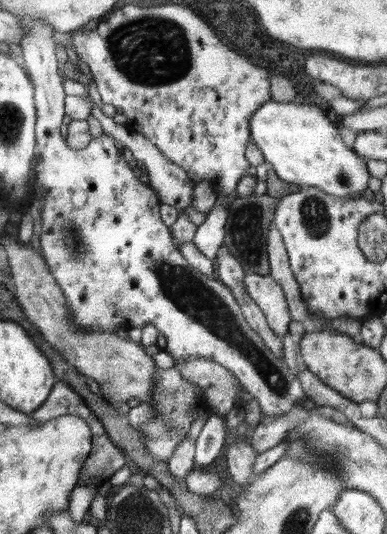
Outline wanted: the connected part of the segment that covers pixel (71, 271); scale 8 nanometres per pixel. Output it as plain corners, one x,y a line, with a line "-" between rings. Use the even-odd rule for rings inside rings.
21,18
20,25
25,28
25,36
21,41
20,47
22,48
22,57
25,61
24,70
28,73
28,77
33,85
34,103
36,107
36,145
38,147
37,153
39,159
34,169
34,183
38,190
38,197
42,200
41,217
43,222
42,234
39,236
41,243
42,256
45,263
48,265
51,275
56,279
57,285
63,290
65,297
67,298
67,305
69,306
69,313
71,313
71,321
75,325
80,327
80,330
84,332
103,332
117,335
117,330
121,327
131,328
136,327
142,329
145,324
153,324
163,335
165,335
167,348
165,351
171,356
182,360
188,357
204,357
215,361
224,368
227,368
235,378
239,381
240,385
249,392
257,401
259,401
259,407
261,408
263,418
271,417
272,415
283,415
293,409
294,406
302,405
305,400
304,391
301,382
298,377
295,376
289,367
279,357
275,357
273,352
265,345
265,342
251,329
251,326
244,319
243,313
239,307
238,301
235,299
234,293
224,284
221,283
216,277
210,278
203,275
200,271
193,269
183,254
179,251
177,242
171,235
170,228
163,223
160,218
160,204
170,205
175,207
180,212
184,211
186,207
192,205
192,195
194,192
195,182
189,179
189,175
179,168
179,165
167,161
167,157
157,149
156,145
153,145
144,135
133,133
129,131
129,128
123,124
117,124
113,118
107,117
101,107
94,105
92,107
92,116
99,120
102,125
102,134
97,139
92,139
90,144
82,150
71,149
65,139
60,134
60,127
63,125
63,117
66,115
64,111
64,100
66,93
63,88
63,81
65,77
62,75
60,68
58,68
58,62
56,57
56,47
53,43
53,29
51,25
47,25
43,19
33,18
-
133,163
139,164
144,170
144,178
137,178
133,173

